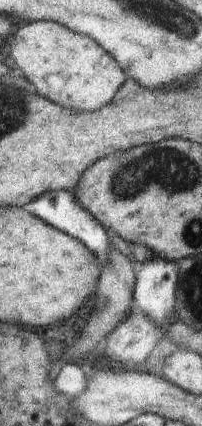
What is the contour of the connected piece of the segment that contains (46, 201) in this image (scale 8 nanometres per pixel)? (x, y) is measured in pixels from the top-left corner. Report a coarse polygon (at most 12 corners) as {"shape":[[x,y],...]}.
{"shape":[[71,191],[37,196],[32,213],[109,261],[111,240]]}

